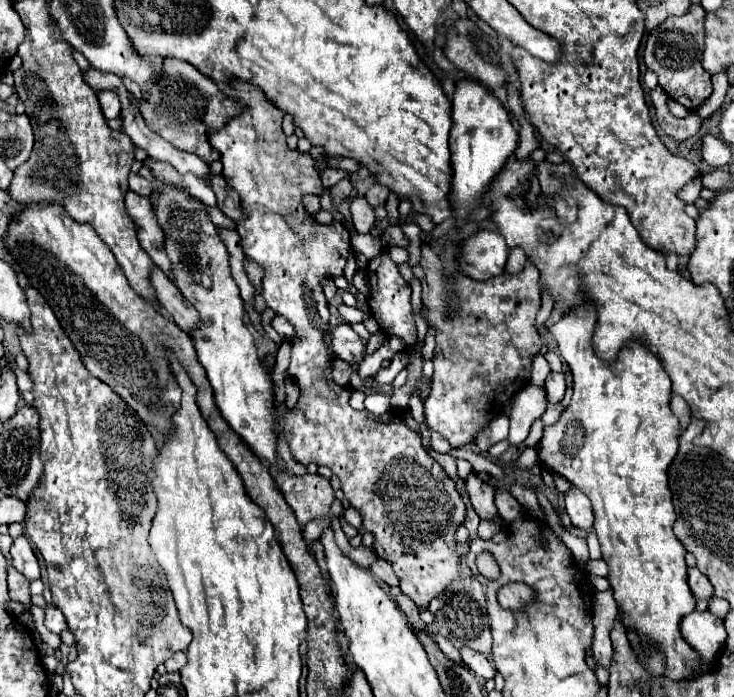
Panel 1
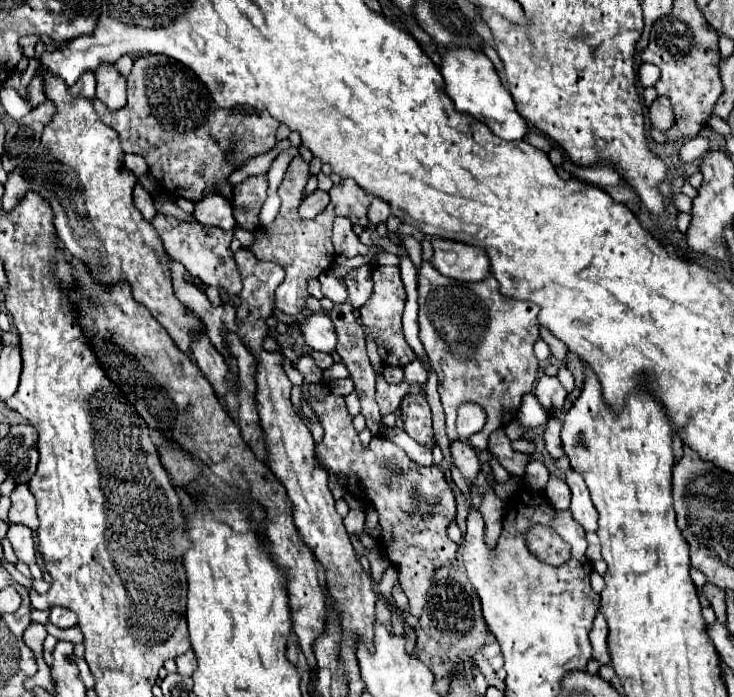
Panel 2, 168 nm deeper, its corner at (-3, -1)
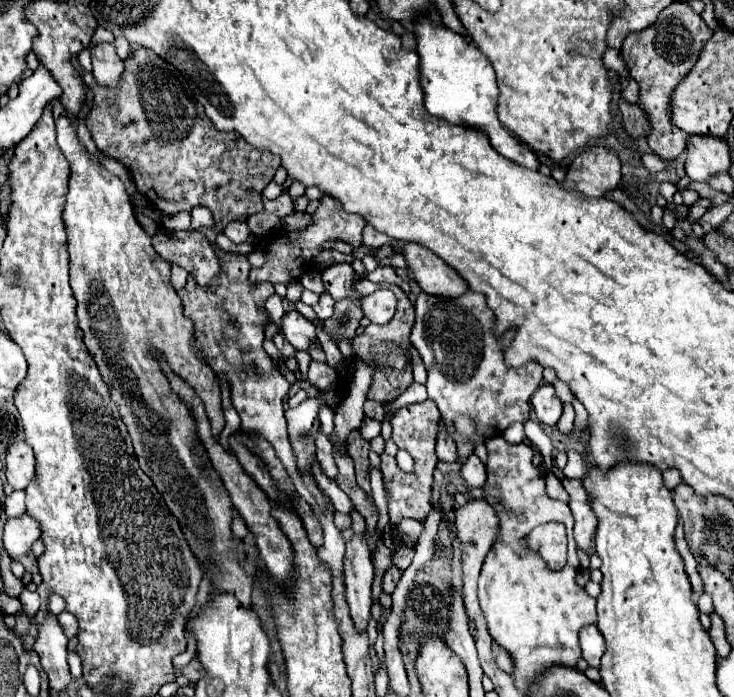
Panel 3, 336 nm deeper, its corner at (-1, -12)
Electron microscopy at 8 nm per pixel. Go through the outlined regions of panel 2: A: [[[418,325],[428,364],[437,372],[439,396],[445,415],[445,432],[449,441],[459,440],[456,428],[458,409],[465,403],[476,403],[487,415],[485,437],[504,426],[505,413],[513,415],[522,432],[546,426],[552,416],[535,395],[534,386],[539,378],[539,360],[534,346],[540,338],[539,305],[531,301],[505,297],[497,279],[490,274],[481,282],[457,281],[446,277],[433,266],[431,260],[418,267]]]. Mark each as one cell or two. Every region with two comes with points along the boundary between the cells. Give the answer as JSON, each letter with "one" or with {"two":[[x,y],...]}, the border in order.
{"A":{"two":[[532,391],[527,392],[521,398],[516,419]]}}

